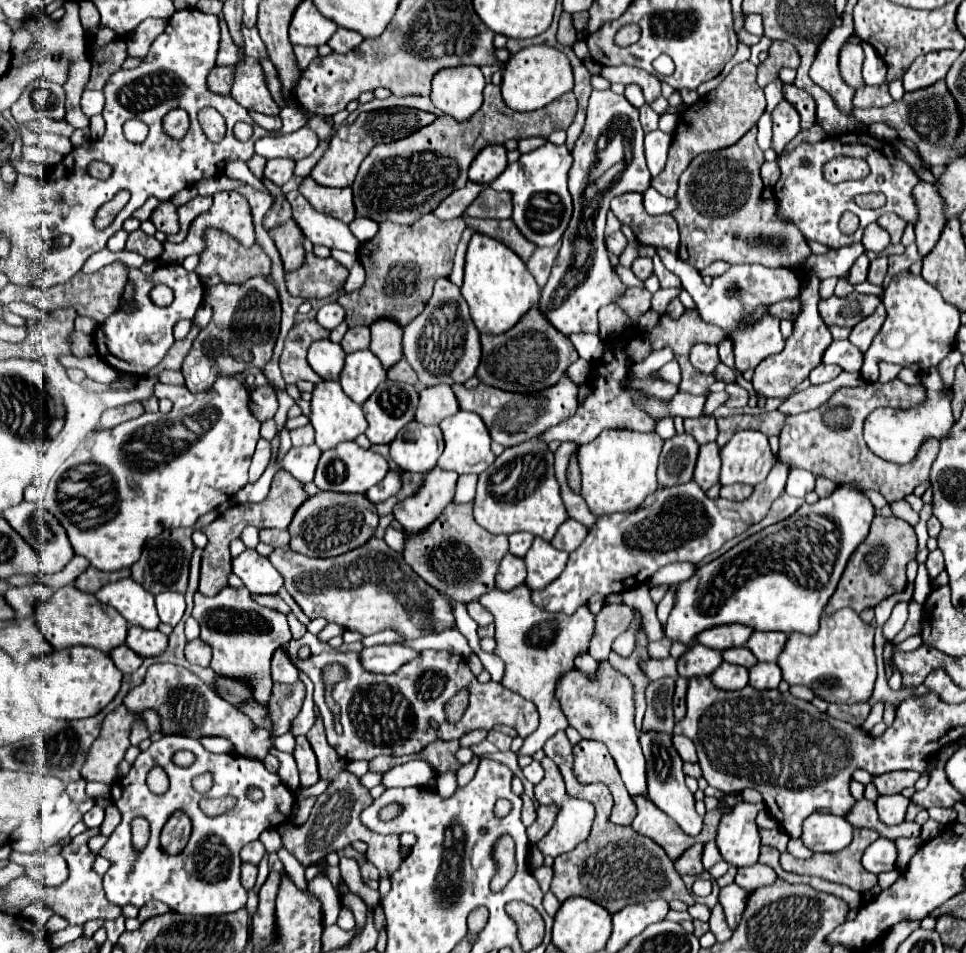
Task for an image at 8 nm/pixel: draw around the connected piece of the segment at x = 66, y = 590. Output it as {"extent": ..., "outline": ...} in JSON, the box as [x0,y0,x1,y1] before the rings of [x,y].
{"extent":[36,586,128,652],"outline":[[[76,586],[58,588],[46,602],[38,602],[36,620],[42,634],[56,650],[70,646],[92,646],[102,652],[110,652],[116,646],[124,644],[128,632],[128,622],[114,608],[96,600],[94,594],[80,592]]]}

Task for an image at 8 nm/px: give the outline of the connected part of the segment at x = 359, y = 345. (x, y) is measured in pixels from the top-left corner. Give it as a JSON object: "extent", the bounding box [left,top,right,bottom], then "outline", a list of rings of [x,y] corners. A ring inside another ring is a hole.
{"extent":[340,326,370,354],"outline":[[[356,326],[356,328],[350,328],[340,346],[344,348],[346,354],[352,354],[352,352],[358,352],[358,350],[366,350],[370,344],[370,328],[368,326]]]}

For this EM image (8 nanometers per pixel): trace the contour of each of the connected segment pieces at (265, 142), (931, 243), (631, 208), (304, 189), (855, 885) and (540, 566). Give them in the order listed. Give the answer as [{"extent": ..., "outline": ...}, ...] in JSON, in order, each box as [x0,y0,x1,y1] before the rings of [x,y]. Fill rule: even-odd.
[{"extent":[256,128,318,160],"outline":[[[300,128],[292,134],[274,134],[256,142],[256,154],[270,158],[300,160],[310,156],[318,146],[318,136],[310,128]]]},{"extent":[912,182,946,258],"outline":[[[918,182],[912,190],[916,202],[918,202],[918,210],[920,210],[920,218],[916,224],[916,246],[918,246],[918,254],[924,258],[928,252],[932,252],[932,248],[936,246],[936,240],[942,234],[942,228],[946,226],[946,202],[940,196],[940,192],[936,190],[936,186],[932,186],[930,182]]]},{"extent":[610,192,680,252],"outline":[[[638,192],[622,194],[612,200],[610,208],[622,224],[632,228],[638,242],[654,248],[668,248],[670,252],[678,250],[680,236],[676,220],[670,214],[662,216],[648,214],[642,206],[642,194]]]},{"extent":[298,176,356,224],"outline":[[[306,176],[298,186],[298,192],[314,206],[314,210],[330,214],[346,224],[350,224],[356,216],[352,204],[352,188],[326,188]]]},{"extent":[780,828,878,894],"outline":[[[854,828],[854,840],[850,842],[850,846],[846,846],[844,850],[840,852],[832,852],[832,854],[812,854],[812,858],[808,860],[798,860],[794,856],[790,856],[788,852],[782,852],[780,854],[780,866],[782,870],[786,872],[794,872],[794,874],[800,874],[800,876],[818,876],[822,880],[828,880],[828,882],[836,882],[836,884],[844,884],[860,894],[868,892],[872,886],[876,886],[876,876],[866,872],[864,866],[860,864],[860,858],[862,858],[862,852],[878,838],[878,832],[876,830],[868,830],[868,828]]]},{"extent":[524,538,568,590],"outline":[[[536,538],[524,562],[528,568],[526,584],[532,590],[542,590],[560,576],[560,572],[568,562],[568,554],[562,550],[556,550],[550,542]]]}]

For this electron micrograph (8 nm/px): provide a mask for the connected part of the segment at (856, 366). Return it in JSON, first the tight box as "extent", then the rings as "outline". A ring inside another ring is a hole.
{"extent":[824,342,862,372],"outline":[[[832,342],[824,354],[826,364],[838,364],[846,372],[858,372],[862,366],[862,352],[850,342]]]}

